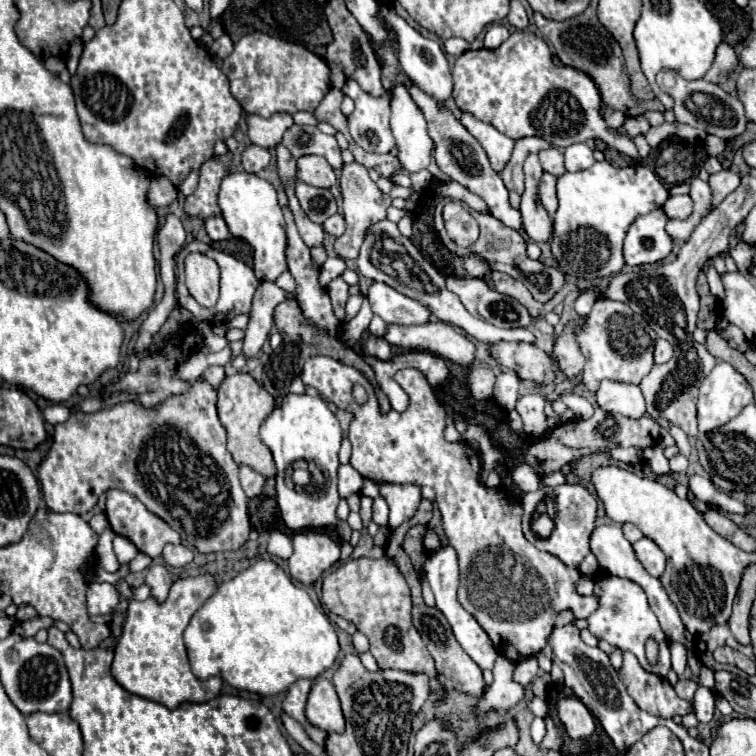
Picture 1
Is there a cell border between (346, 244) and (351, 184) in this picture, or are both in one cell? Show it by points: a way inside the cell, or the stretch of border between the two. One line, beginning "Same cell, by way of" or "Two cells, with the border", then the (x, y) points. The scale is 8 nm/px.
Same cell, by way of (347, 236)

